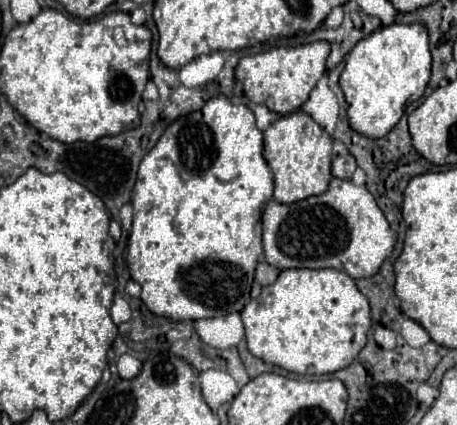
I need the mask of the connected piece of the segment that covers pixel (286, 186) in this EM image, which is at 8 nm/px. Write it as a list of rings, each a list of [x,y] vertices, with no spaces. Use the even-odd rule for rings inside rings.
[[[298,110],[278,118],[264,132],[264,158],[274,172],[274,200],[292,204],[328,190],[332,172],[332,138],[306,112]]]

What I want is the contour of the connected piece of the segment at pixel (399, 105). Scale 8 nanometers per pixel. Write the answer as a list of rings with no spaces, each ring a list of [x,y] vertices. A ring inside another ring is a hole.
[[[390,24],[374,30],[368,38],[360,40],[352,52],[346,56],[346,68],[340,76],[340,88],[348,104],[348,122],[350,128],[366,138],[384,138],[402,118],[406,104],[418,100],[430,80],[430,50],[428,34],[422,24]]]

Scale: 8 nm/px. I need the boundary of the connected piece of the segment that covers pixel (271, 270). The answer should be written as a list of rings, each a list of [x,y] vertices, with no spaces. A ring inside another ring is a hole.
[[[260,262],[260,264],[256,266],[254,290],[258,290],[258,288],[262,288],[262,286],[272,284],[272,282],[278,278],[278,274],[280,274],[280,270],[276,270],[274,266],[270,266],[270,264],[266,264],[266,262]]]

